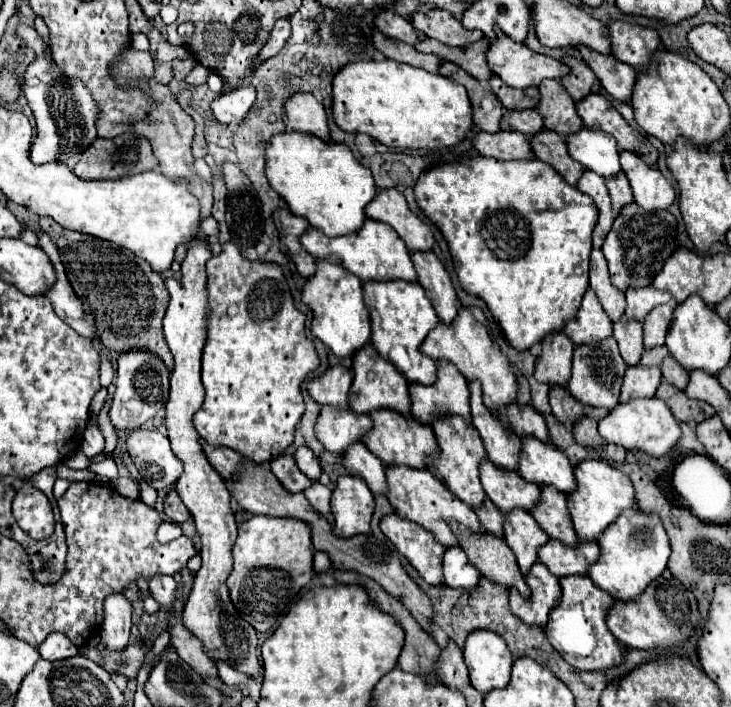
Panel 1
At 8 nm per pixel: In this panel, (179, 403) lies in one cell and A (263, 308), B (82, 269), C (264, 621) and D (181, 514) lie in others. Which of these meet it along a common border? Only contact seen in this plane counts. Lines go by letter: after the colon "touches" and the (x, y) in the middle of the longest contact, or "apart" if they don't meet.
A: touches (202, 350)
B: touches (162, 325)
C: touches (228, 588)
D: touches (183, 502)

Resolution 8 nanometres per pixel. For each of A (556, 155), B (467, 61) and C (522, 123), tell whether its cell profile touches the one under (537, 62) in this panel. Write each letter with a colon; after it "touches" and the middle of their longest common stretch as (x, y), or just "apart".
A: apart
B: touches (486, 59)
C: apart

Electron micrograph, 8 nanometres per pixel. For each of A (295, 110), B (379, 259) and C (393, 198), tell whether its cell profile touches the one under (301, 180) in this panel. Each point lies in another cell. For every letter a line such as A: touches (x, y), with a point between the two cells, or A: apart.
A: touches (310, 133)
B: touches (339, 235)
C: touches (369, 203)

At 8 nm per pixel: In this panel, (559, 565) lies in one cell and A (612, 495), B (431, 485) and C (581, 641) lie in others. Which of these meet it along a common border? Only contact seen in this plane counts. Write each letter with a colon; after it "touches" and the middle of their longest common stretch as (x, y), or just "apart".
A: touches (588, 541)
B: apart
C: touches (573, 575)

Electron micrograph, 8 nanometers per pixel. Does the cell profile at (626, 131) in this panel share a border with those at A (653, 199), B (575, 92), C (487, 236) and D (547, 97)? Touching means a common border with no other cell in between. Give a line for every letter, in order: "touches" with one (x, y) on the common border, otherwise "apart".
A: touches (639, 156)
B: touches (584, 97)
C: apart
D: touches (579, 115)

